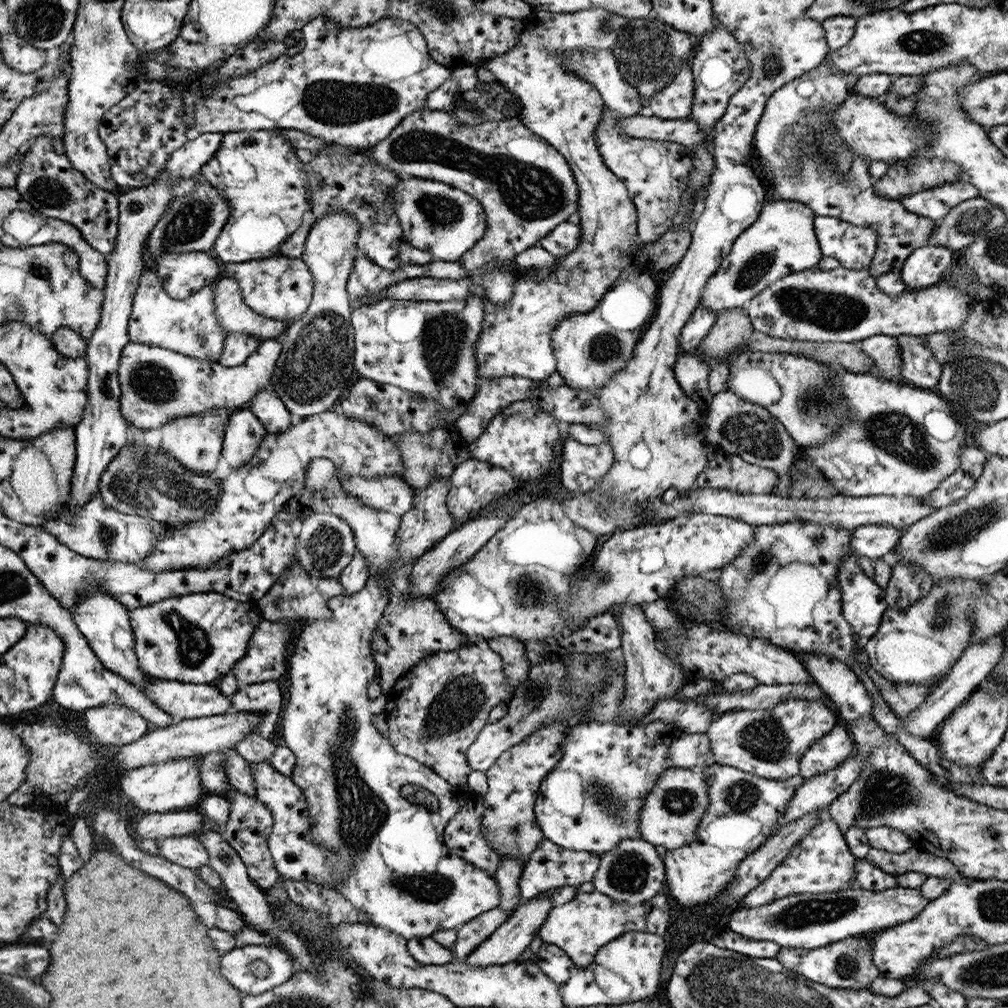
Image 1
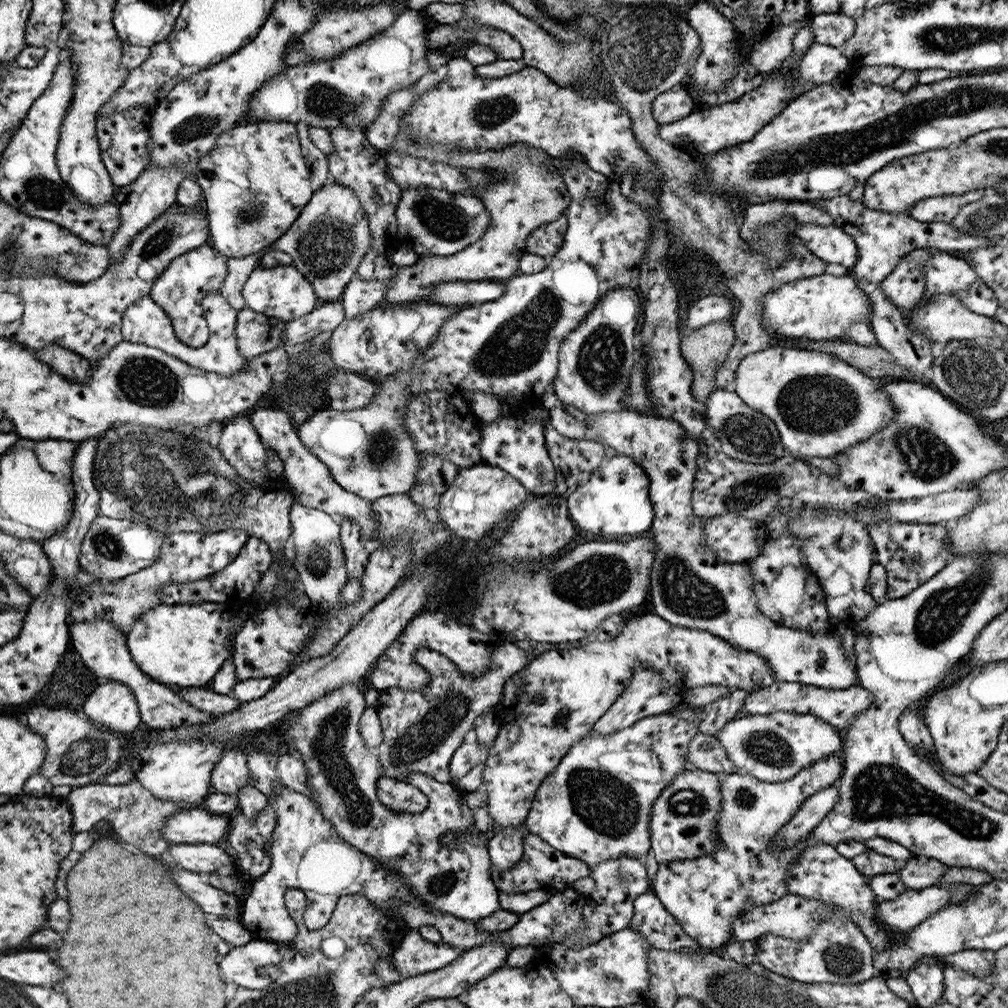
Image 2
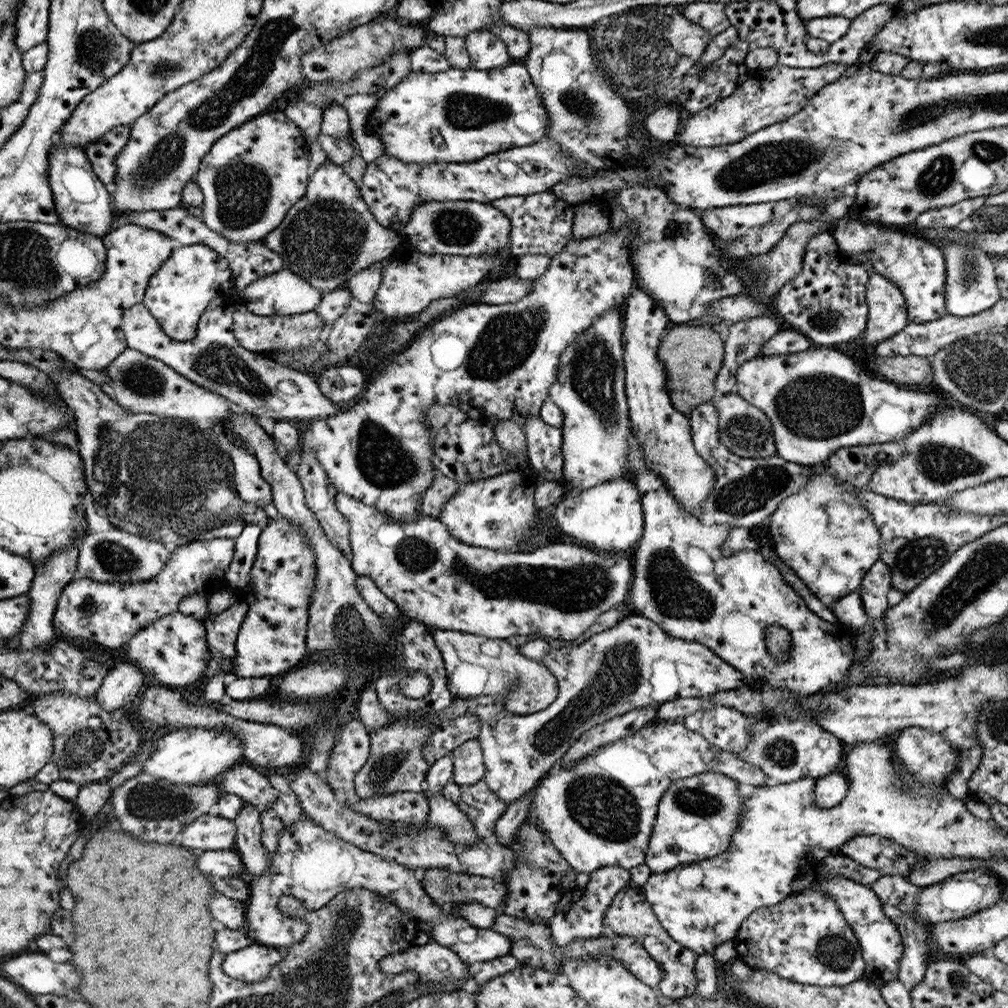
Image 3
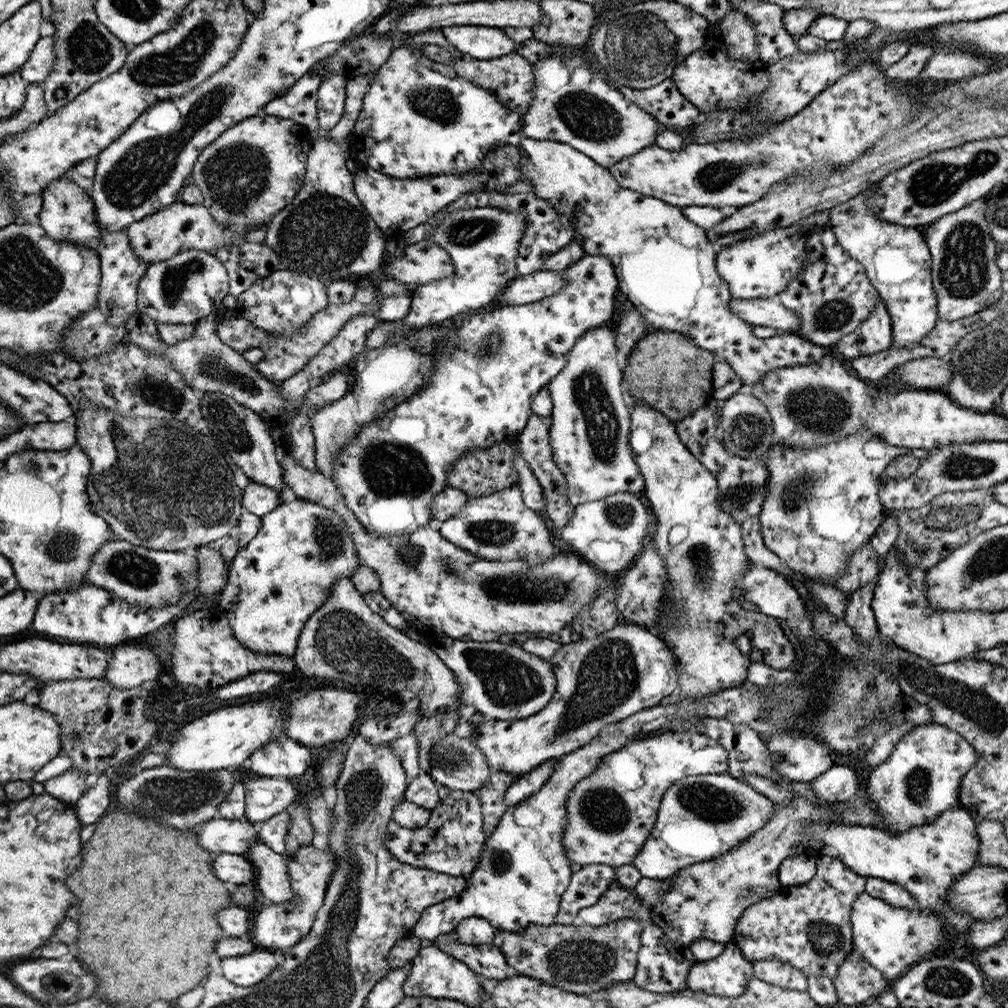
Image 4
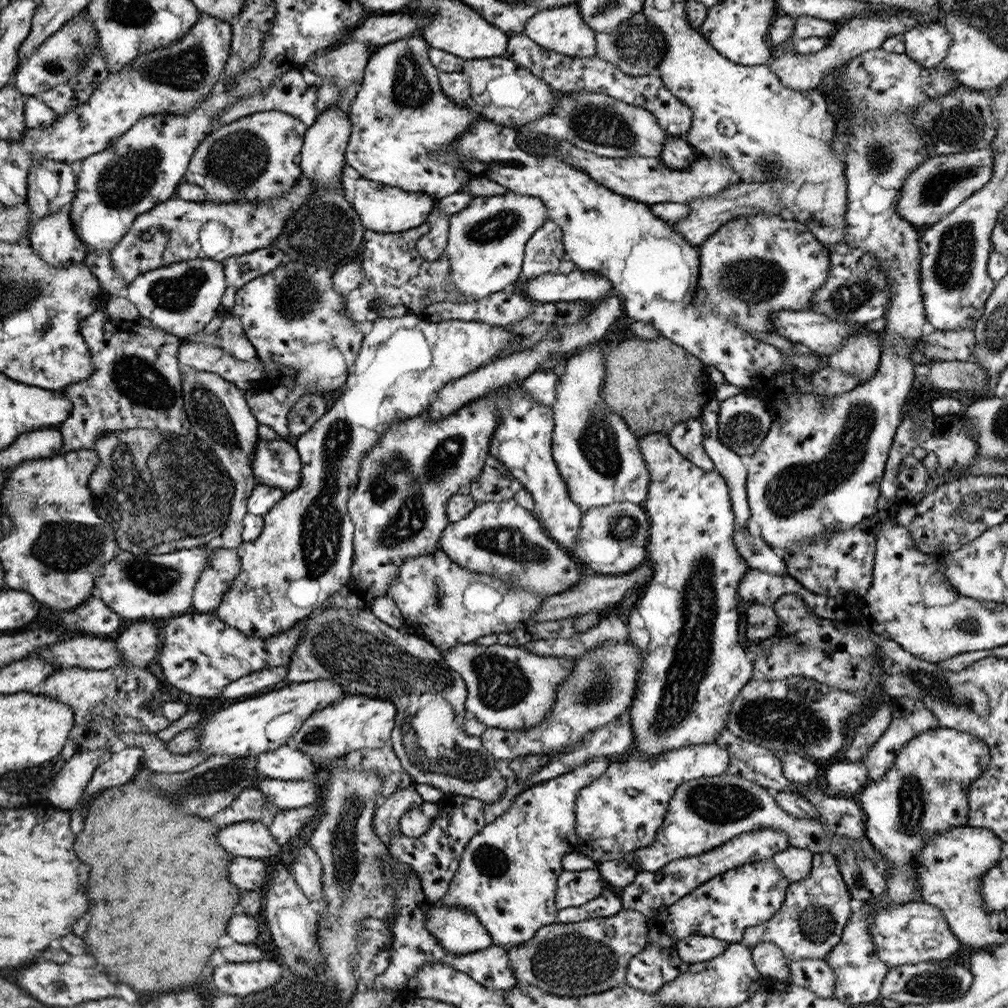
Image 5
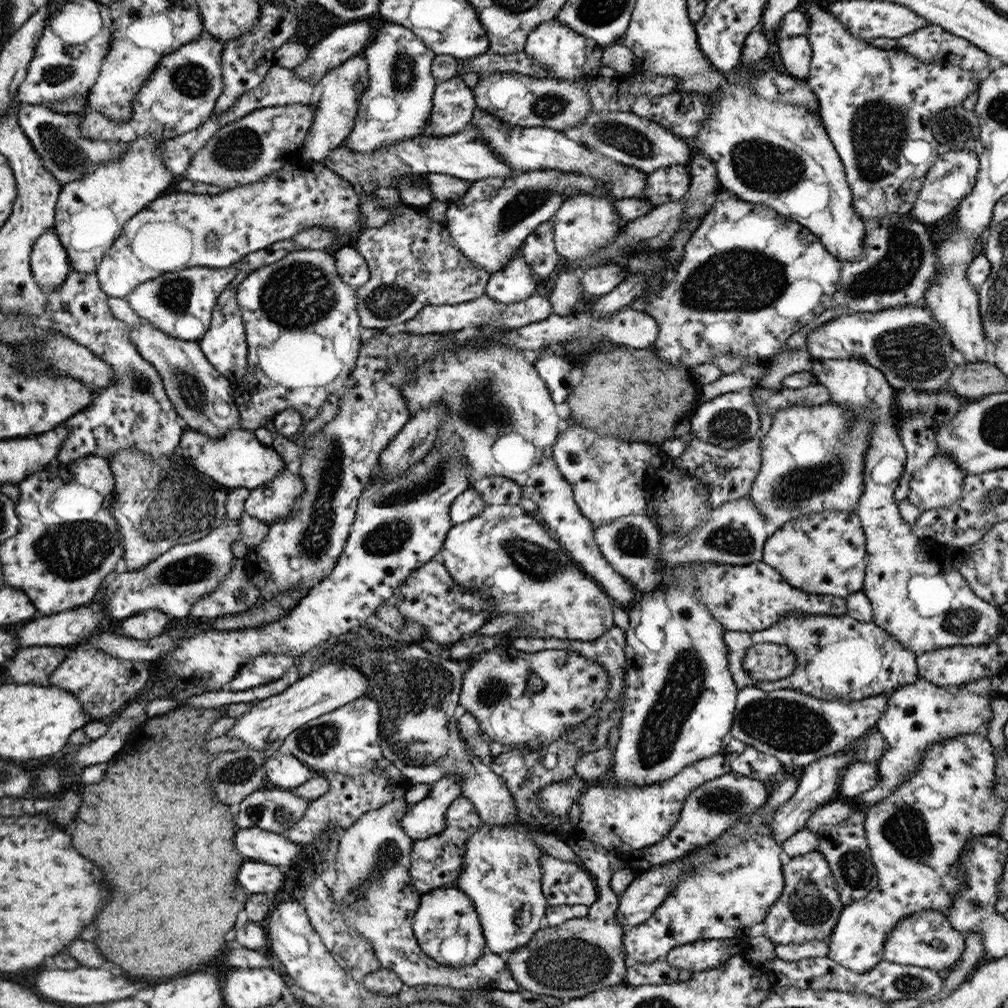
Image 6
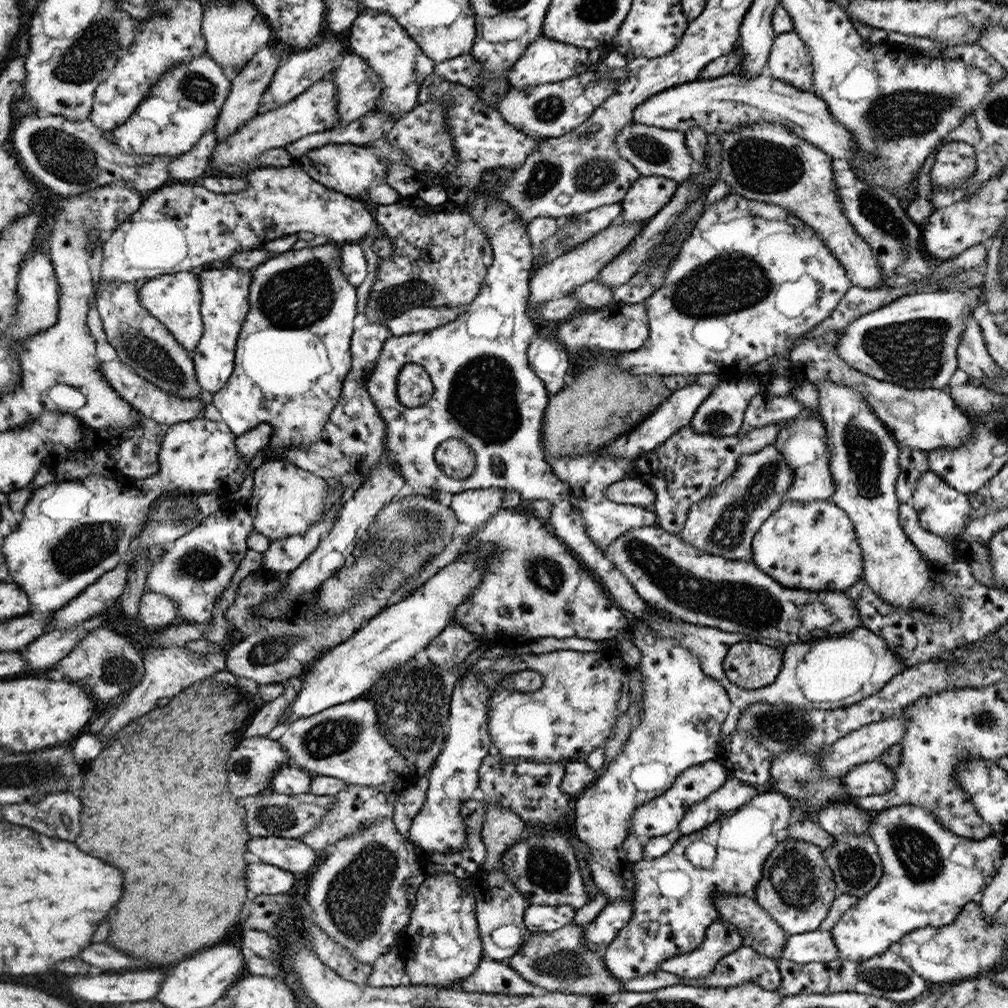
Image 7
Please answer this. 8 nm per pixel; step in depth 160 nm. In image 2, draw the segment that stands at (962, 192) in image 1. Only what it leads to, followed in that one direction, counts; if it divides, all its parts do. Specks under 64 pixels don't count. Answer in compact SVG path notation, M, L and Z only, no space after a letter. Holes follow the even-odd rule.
M978 188L960 196L949 194L948 196L926 198L911 206L907 214L920 222L950 223L965 204L980 200L986 193L986 190Z

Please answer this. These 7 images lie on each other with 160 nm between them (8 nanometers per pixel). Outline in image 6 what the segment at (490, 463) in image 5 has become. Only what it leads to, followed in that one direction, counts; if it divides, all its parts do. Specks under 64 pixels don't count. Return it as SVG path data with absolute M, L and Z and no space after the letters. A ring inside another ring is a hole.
M503 476L481 478L471 488L476 489L481 494L486 505L519 505L523 499L521 486Z

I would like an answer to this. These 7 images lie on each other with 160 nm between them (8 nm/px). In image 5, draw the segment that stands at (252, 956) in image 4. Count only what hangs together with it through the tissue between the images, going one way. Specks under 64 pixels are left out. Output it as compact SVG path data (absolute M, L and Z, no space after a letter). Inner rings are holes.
M272 960L228 962L215 967L215 982L219 992L232 996L248 996L275 986L280 978L280 966Z

